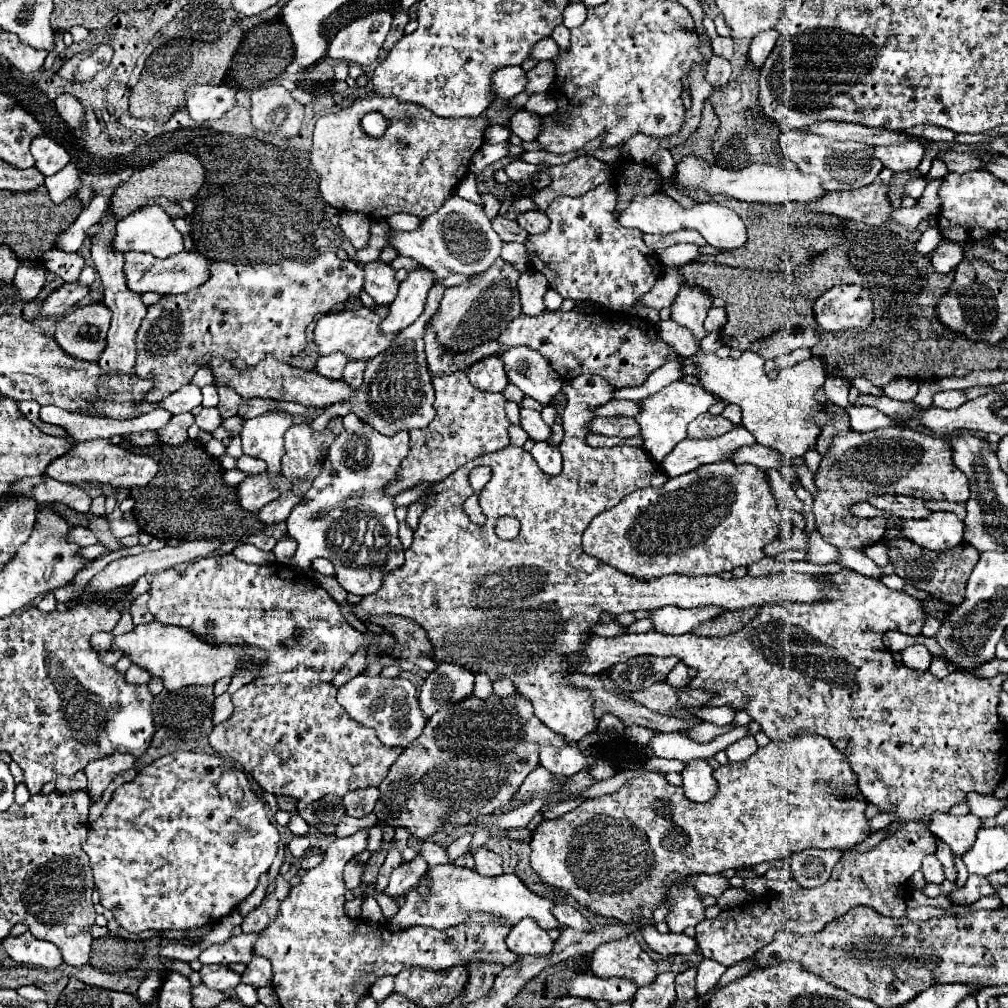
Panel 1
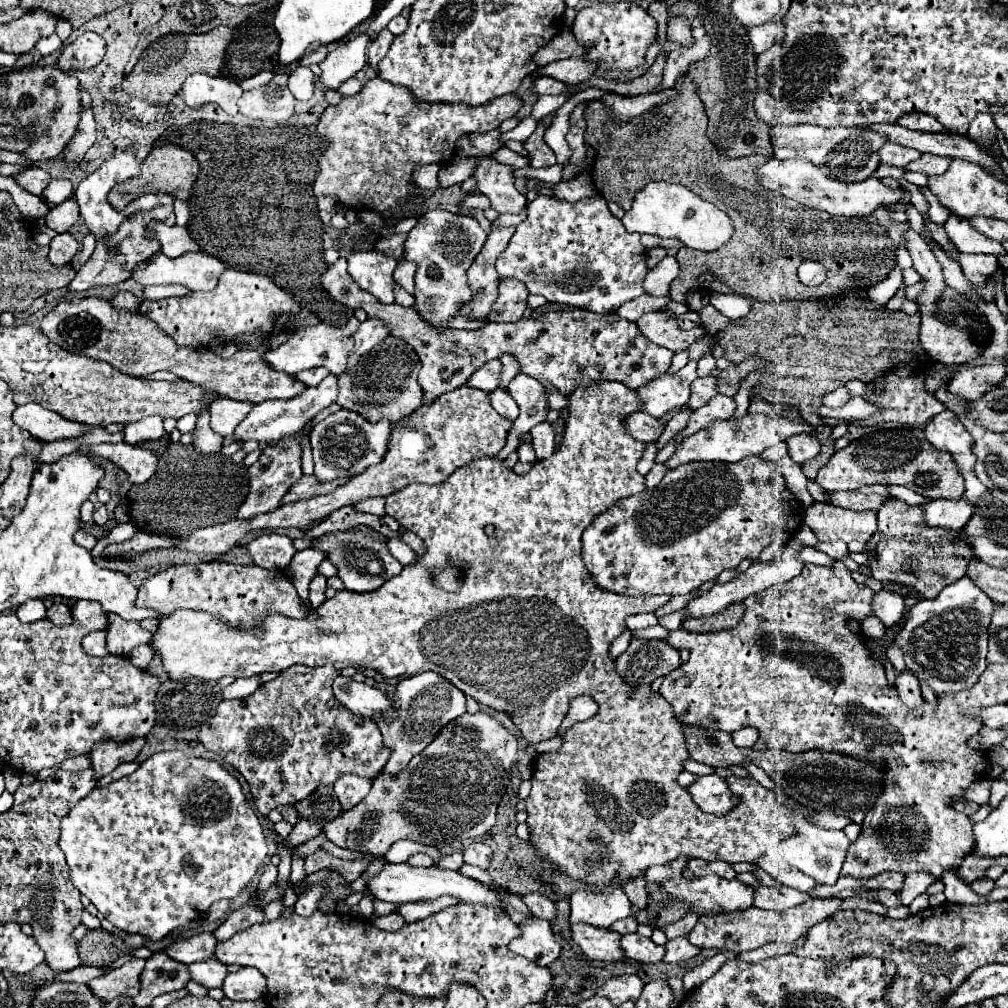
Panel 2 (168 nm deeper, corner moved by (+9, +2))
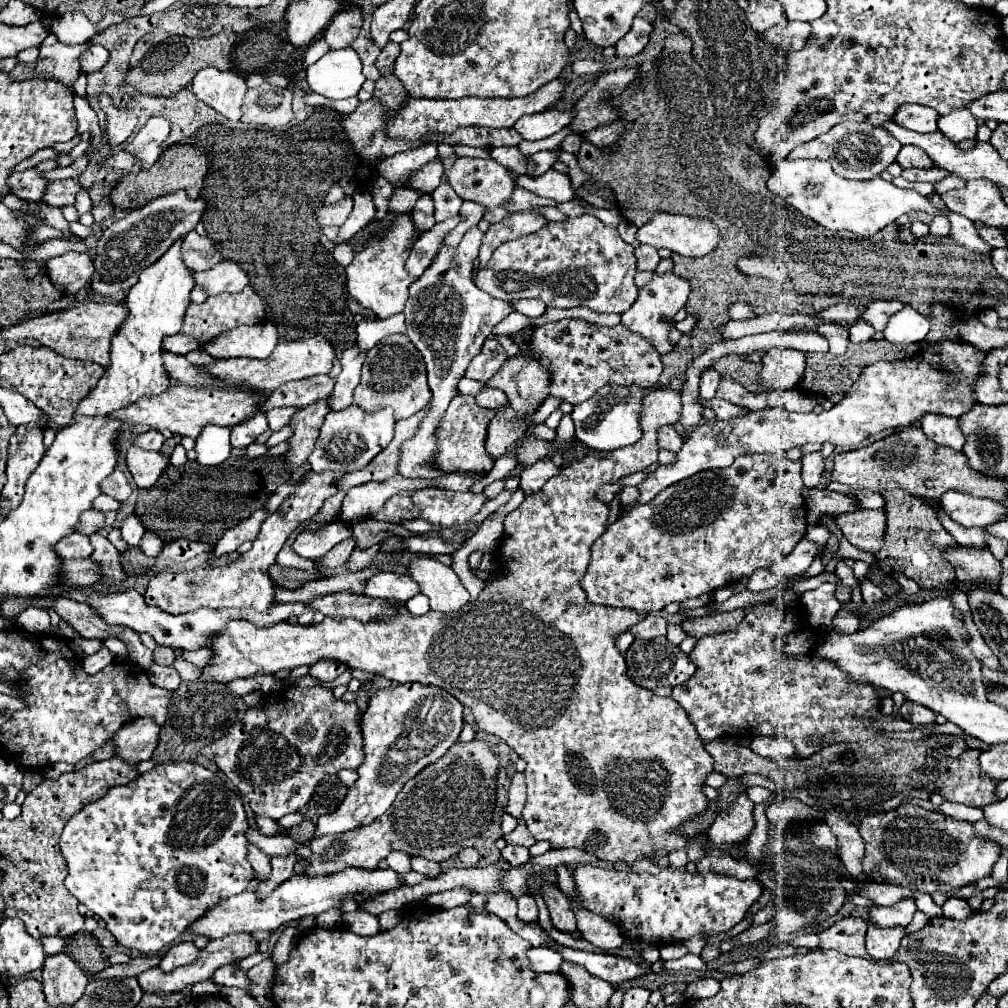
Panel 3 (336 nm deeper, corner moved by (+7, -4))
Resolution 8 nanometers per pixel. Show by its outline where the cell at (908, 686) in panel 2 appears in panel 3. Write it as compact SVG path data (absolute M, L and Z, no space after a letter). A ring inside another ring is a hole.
M905 701L901 707L901 717L913 725L929 725L935 723L935 713L931 709L925 709L923 705L917 705L913 701Z

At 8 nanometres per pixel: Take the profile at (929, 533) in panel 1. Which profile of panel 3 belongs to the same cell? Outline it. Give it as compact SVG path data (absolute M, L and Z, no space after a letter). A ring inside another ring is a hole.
M949 491L941 499L943 511L963 527L981 527L985 529L991 523L1003 521L1005 505L993 499L977 499L959 491Z

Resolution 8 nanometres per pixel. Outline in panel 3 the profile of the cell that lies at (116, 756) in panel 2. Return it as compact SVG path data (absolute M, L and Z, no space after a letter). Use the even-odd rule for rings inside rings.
M151 717L127 721L113 735L113 741L117 745L115 755L131 763L151 759L159 741L159 731L161 731L161 725L157 725Z

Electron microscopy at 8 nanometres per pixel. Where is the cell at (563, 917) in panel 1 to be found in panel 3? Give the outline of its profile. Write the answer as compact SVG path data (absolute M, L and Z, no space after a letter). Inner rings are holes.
M525 895L525 897L519 897L517 899L517 905L519 905L519 919L521 921L537 921L539 917L539 911L537 911L537 905L535 905L535 899L531 895Z

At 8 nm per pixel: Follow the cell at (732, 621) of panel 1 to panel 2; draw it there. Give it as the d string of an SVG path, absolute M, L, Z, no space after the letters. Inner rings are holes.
M735 603L727 609L723 609L717 615L705 617L705 619L685 619L683 621L683 629L691 631L691 633L713 633L713 631L723 631L723 629L731 629L739 623L739 619L743 617L743 603Z

